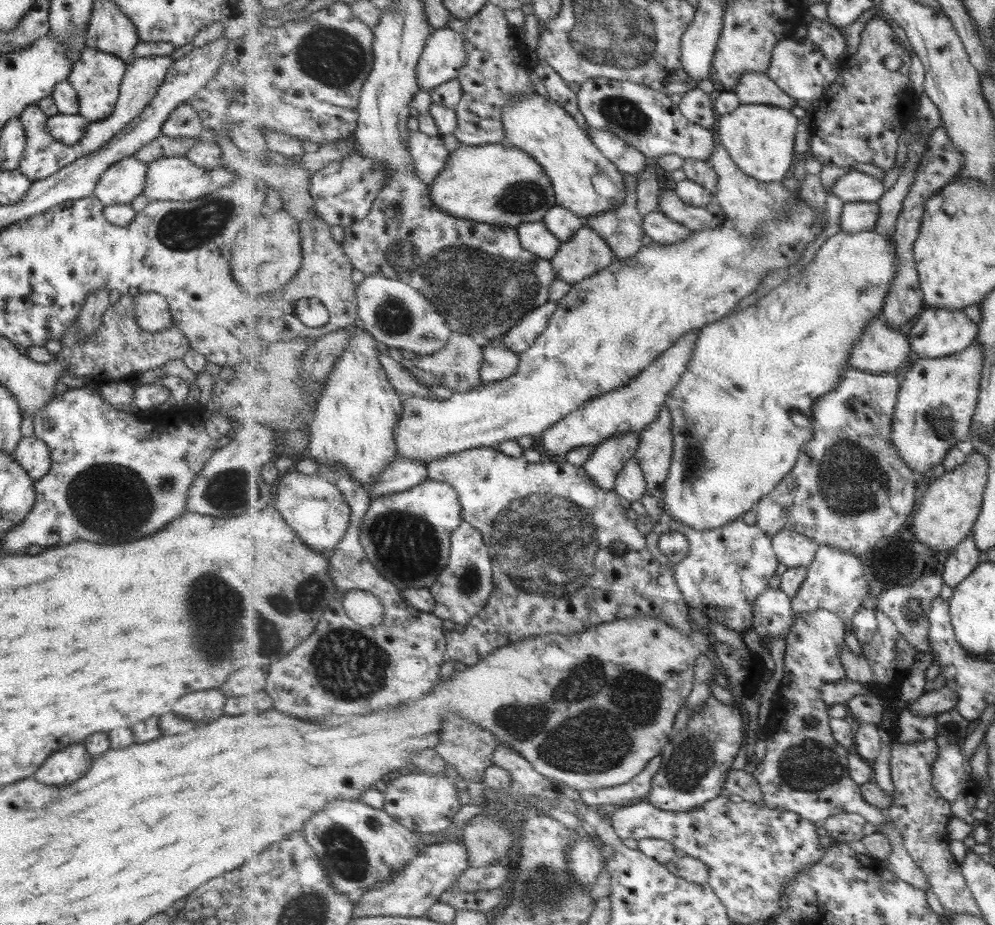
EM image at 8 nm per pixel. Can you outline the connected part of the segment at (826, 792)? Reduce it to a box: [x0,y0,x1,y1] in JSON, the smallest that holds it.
[752,609,893,830]

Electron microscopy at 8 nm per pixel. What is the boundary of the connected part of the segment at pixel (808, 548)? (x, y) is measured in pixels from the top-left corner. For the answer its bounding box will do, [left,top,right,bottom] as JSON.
[772,529,820,566]

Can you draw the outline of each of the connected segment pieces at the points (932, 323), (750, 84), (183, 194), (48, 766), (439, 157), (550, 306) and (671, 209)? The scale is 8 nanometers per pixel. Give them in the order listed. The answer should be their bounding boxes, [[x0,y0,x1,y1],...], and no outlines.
[[907,307,979,358],[734,71,797,110],[143,157,236,202],[33,742,92,786],[408,129,451,185],[502,301,558,354],[658,189,727,231]]

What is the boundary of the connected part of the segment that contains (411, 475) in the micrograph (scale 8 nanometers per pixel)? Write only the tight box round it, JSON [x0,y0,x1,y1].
[368,456,429,500]

